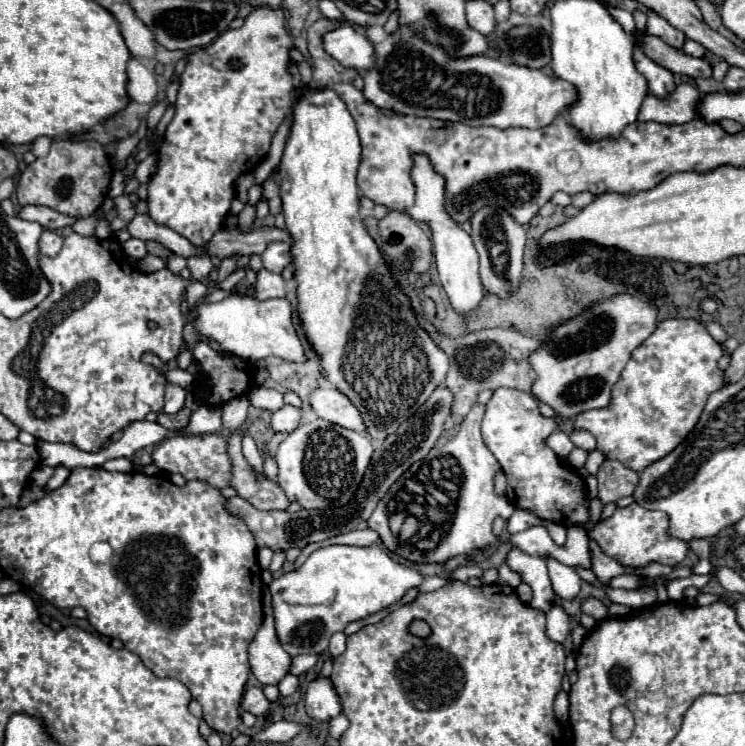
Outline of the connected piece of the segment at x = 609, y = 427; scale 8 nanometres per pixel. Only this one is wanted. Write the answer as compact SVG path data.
M664 320L658 324L658 328L648 336L634 352L626 368L622 370L620 380L616 386L612 386L612 402L606 408L600 410L586 410L584 414L576 416L574 428L588 430L596 442L598 450L606 454L606 458L620 460L624 466L632 470L644 470L652 462L660 460L668 452L672 452L696 426L702 408L708 400L708 396L722 386L724 374L718 368L718 360L722 356L720 344L708 334L706 326L696 320Z

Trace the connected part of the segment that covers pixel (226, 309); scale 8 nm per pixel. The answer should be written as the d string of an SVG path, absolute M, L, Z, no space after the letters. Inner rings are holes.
M230 296L222 302L198 306L198 316L194 328L200 338L212 338L222 350L234 352L246 362L256 362L260 358L276 356L288 362L306 362L304 346L296 334L292 322L292 306L286 298L256 300L250 296Z

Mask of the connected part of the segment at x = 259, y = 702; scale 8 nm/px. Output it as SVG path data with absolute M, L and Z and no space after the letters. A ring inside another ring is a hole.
M246 688L244 692L244 698L242 698L242 708L252 712L254 716L262 716L266 710L268 710L270 702L266 700L266 696L262 694L260 688Z

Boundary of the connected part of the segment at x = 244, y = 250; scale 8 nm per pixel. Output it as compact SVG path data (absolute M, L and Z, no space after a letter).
M276 226L268 228L254 228L254 230L218 230L214 238L208 242L210 256L226 258L232 254L250 256L250 254L262 254L270 242L286 242L292 240L286 230L280 230Z

